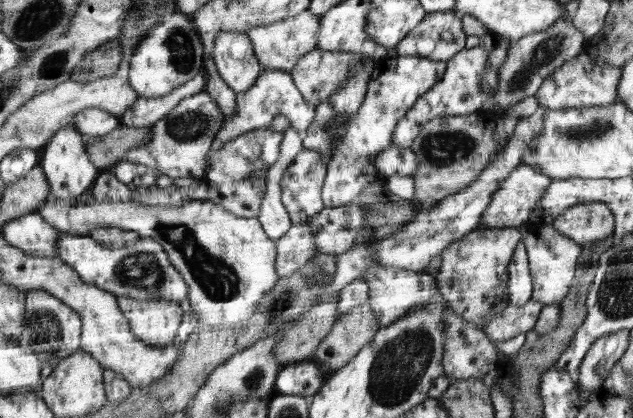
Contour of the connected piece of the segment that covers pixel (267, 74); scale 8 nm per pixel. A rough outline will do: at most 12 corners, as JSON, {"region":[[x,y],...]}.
{"region":[[263,68],[251,89],[236,93],[209,150],[287,116],[301,134],[315,122],[289,73]]}

